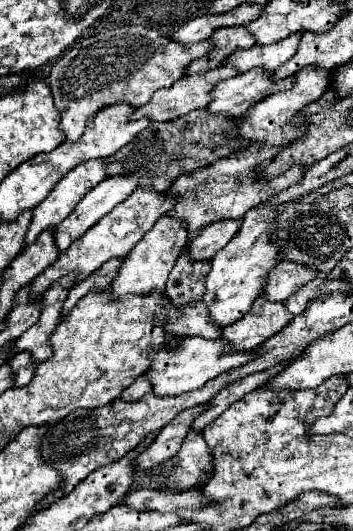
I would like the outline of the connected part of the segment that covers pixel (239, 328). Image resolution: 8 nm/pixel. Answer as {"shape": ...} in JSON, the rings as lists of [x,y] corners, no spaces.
{"shape":[[[257,297],[251,311],[243,319],[223,329],[221,339],[225,339],[231,349],[251,351],[271,335],[279,333],[291,319],[293,315],[283,303],[271,303],[265,297]]]}

